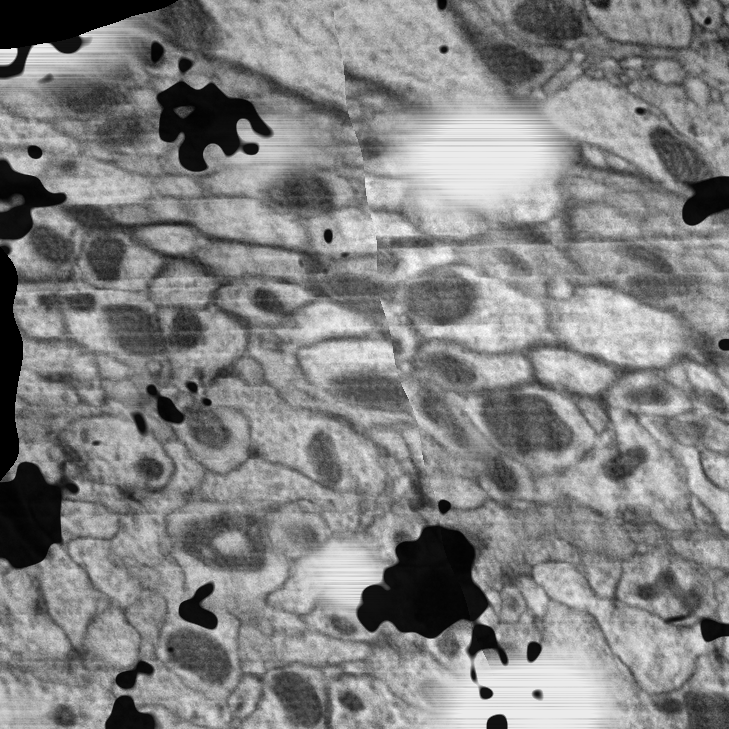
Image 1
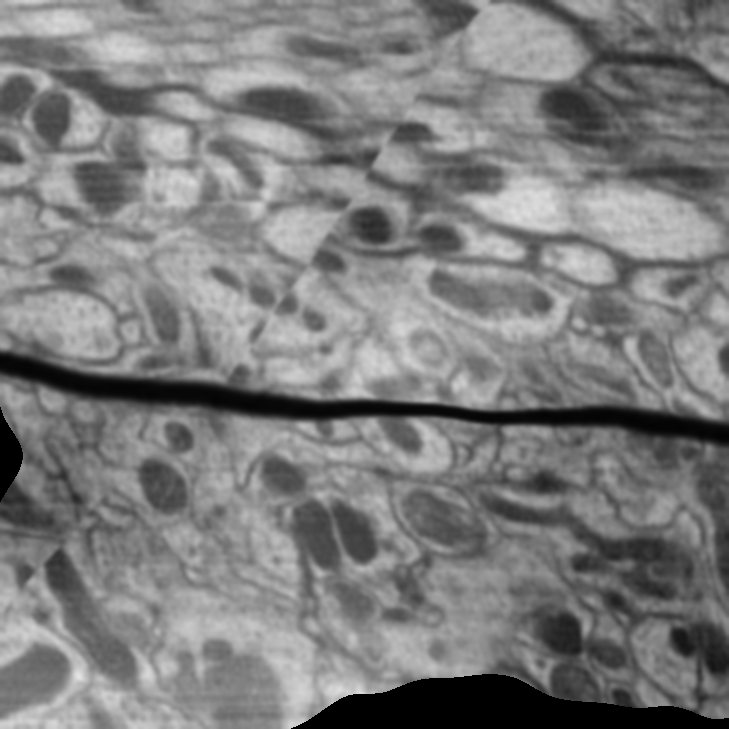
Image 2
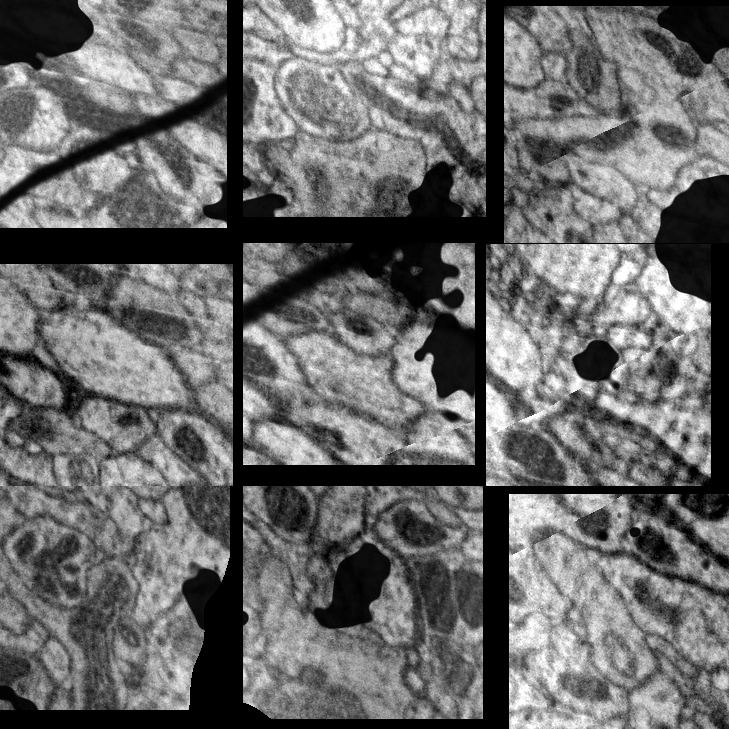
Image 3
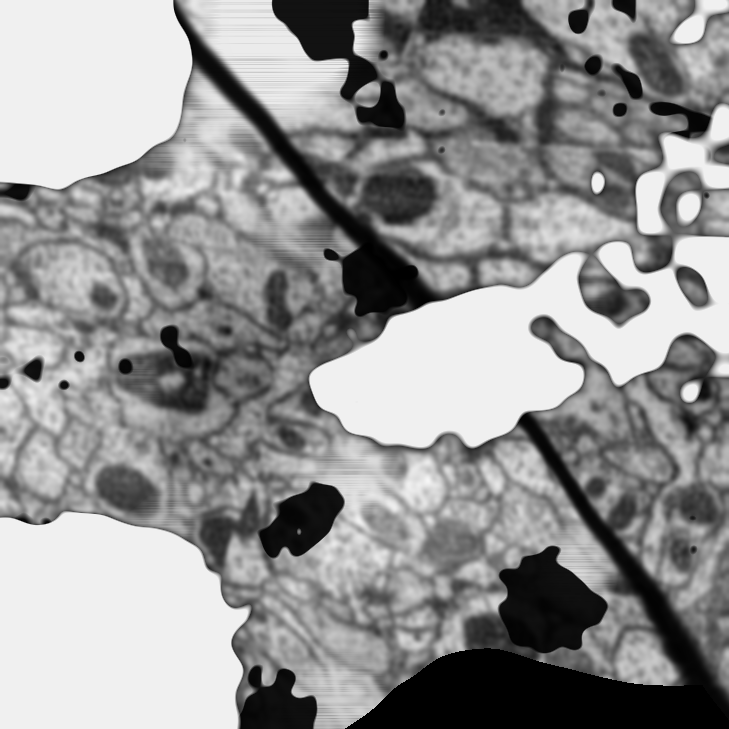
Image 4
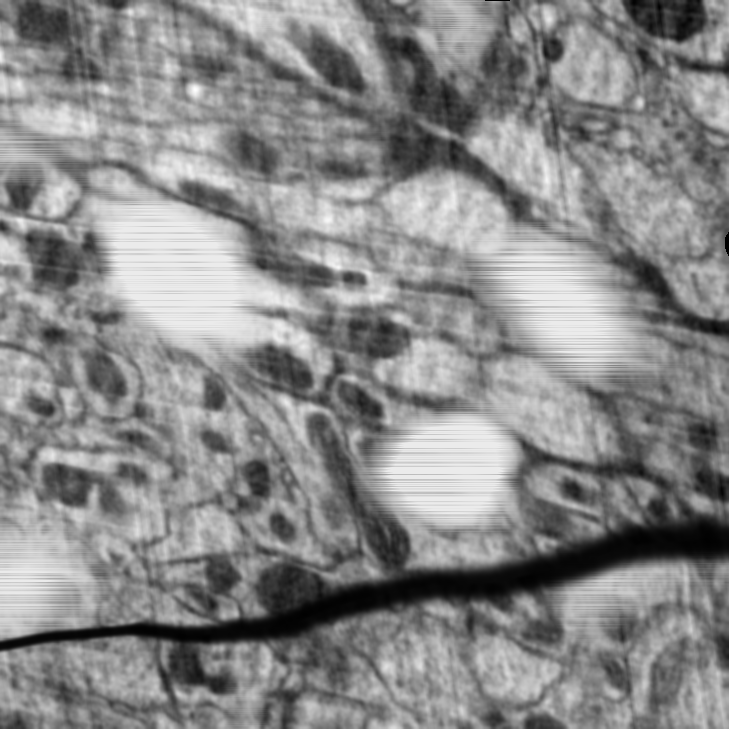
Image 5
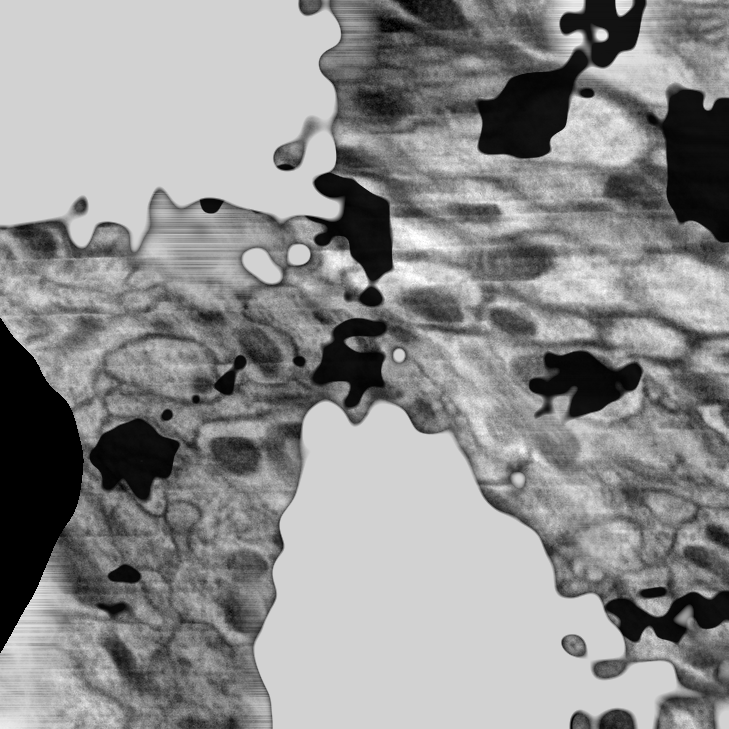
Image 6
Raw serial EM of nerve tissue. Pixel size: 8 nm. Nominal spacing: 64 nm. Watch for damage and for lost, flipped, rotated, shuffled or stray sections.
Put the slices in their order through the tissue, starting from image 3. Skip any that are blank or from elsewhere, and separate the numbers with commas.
3, 2, 6, 5, 4, 1

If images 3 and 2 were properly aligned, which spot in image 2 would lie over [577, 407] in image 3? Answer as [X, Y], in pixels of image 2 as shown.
[616, 55]

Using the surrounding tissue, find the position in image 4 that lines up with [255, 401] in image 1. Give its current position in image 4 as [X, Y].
[213, 241]

